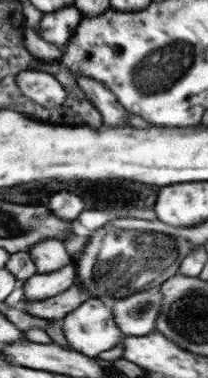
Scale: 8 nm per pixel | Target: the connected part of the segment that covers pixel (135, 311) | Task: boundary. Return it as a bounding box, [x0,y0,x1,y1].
[112,287,163,336]

